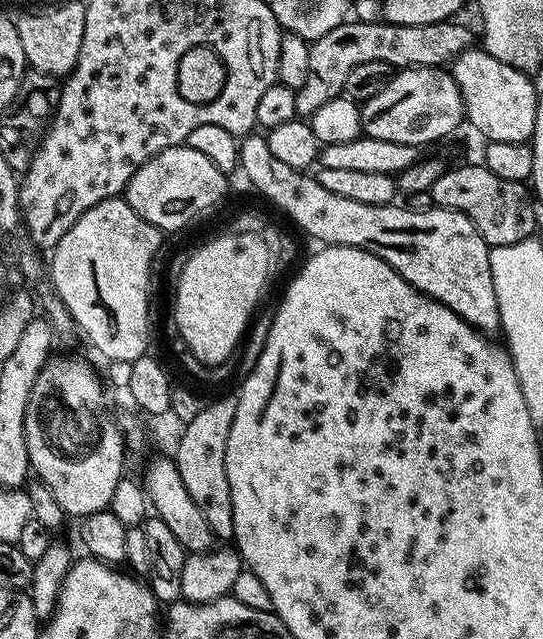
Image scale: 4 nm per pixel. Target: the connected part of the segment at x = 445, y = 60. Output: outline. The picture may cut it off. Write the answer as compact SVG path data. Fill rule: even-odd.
M344 21L337 29L329 29L325 37L314 40L309 49L309 74L305 85L295 92L295 113L310 117L325 101L343 95L349 69L364 61L385 61L393 69L404 67L443 67L472 46L471 31L460 21L429 25L397 25L386 21Z

